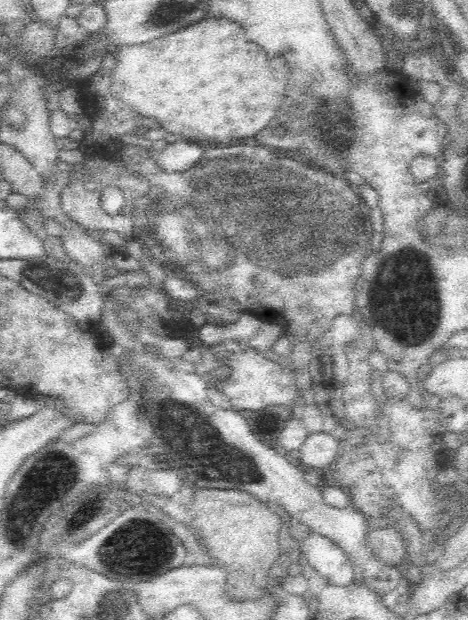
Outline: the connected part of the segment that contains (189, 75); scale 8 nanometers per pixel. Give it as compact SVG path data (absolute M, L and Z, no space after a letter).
M200 20L198 24L190 26L190 28L182 28L170 36L162 36L158 40L152 40L152 42L146 42L146 44L128 44L128 46L116 46L114 50L116 52L116 68L114 68L114 80L110 82L112 88L108 88L112 92L112 96L116 96L118 100L122 100L124 104L132 104L138 114L142 116L150 116L154 118L156 122L160 122L160 128L164 128L166 132L170 132L168 136L184 136L188 142L202 142L202 140L208 140L208 142L220 142L220 144L228 144L232 140L240 140L240 138L250 138L250 136L256 136L262 128L266 128L266 124L274 118L274 110L282 104L284 100L284 88L288 84L288 64L284 62L282 56L268 56L266 50L262 50L258 44L252 44L246 40L246 34L244 30L230 22L230 20Z

